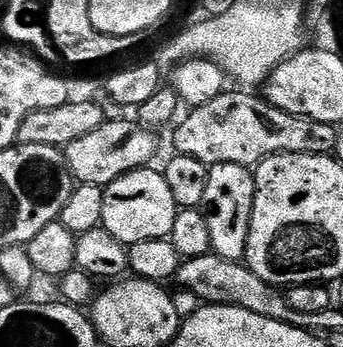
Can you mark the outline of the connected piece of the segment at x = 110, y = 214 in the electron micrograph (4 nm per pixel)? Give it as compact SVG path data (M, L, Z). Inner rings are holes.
M152 170L132 171L129 175L118 177L104 188L102 226L125 245L167 239L174 229L174 217L178 208L170 194L170 185L166 185L159 170Z

